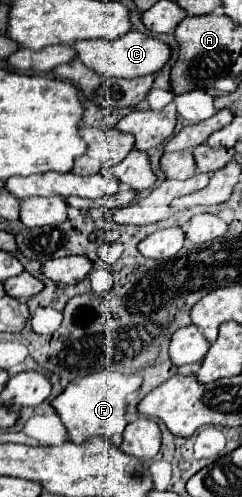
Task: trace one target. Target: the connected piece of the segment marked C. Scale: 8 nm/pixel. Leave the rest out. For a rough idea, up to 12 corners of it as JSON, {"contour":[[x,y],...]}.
{"contour":[[137,30],[73,48],[101,76],[155,74],[171,58],[165,42]]}

